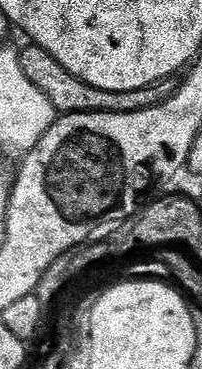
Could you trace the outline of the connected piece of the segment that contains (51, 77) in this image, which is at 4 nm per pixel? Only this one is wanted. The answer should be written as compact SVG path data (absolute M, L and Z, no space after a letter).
M28 45L28 48L23 48L20 51L20 64L22 65L22 73L26 73L26 78L37 89L42 89L42 93L46 93L46 97L50 99L50 105L54 105L54 109L60 115L130 113L131 111L150 109L154 105L169 99L177 88L177 84L172 79L164 79L162 82L150 85L146 89L138 89L130 93L110 93L106 89L94 89L94 85L86 85L86 81L74 77L74 73L70 73L57 59L50 57L50 53L46 53L46 49L35 45Z

